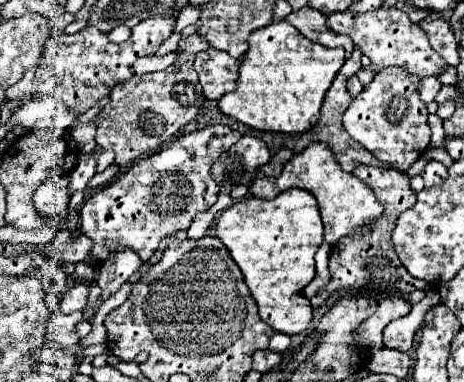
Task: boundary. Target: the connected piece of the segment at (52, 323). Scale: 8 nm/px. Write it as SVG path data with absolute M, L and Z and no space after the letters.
M60 311L53 312L45 328L45 340L57 342L63 347L76 345L79 338L75 334L75 326L81 320L83 320L81 312L69 314L69 316L65 316Z

